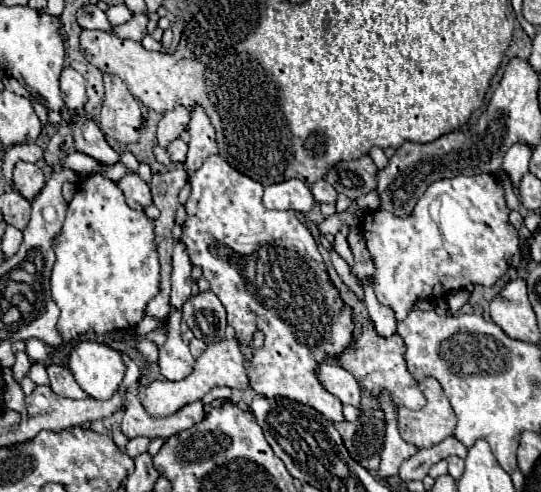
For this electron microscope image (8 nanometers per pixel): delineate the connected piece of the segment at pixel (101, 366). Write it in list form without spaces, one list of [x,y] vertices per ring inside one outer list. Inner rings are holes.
[[[80,342],[70,354],[70,368],[80,388],[96,400],[112,398],[126,372],[122,354],[98,342]]]

